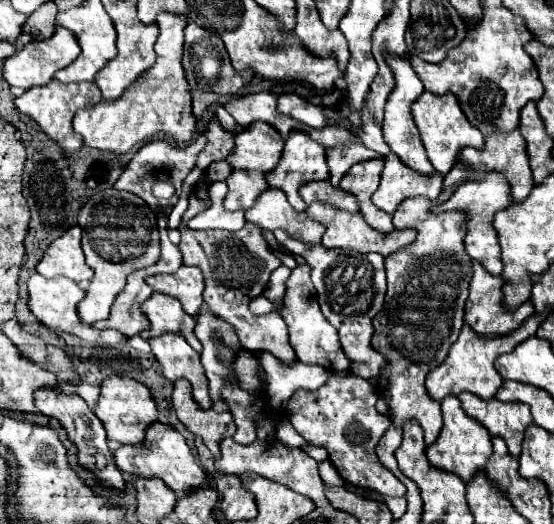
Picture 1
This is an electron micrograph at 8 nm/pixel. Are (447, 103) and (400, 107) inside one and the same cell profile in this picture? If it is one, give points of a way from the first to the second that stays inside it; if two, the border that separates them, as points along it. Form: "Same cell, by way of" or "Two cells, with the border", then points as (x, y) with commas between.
Two cells, with the border (425, 91), (412, 104), (411, 111), (414, 122), (420, 131), (426, 154), (435, 171)

